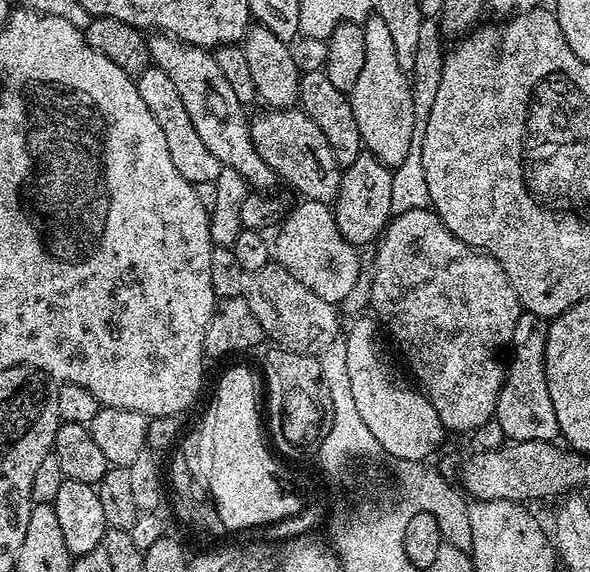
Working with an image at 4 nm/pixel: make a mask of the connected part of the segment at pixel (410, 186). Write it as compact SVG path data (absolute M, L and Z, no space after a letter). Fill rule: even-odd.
M434 16L423 17L420 24L420 41L416 43L416 56L412 63L412 144L408 148L408 157L404 164L392 170L392 211L421 210L430 206L428 179L424 177L424 132L428 132L428 112L436 100L436 91L440 88L440 72L444 57L444 36L439 19Z

